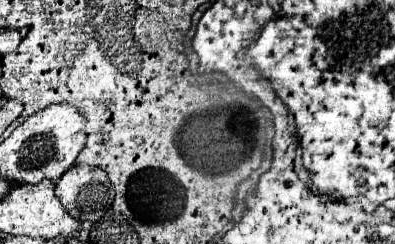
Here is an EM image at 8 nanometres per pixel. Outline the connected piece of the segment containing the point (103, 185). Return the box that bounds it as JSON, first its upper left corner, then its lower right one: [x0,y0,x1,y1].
[56,166,114,220]

